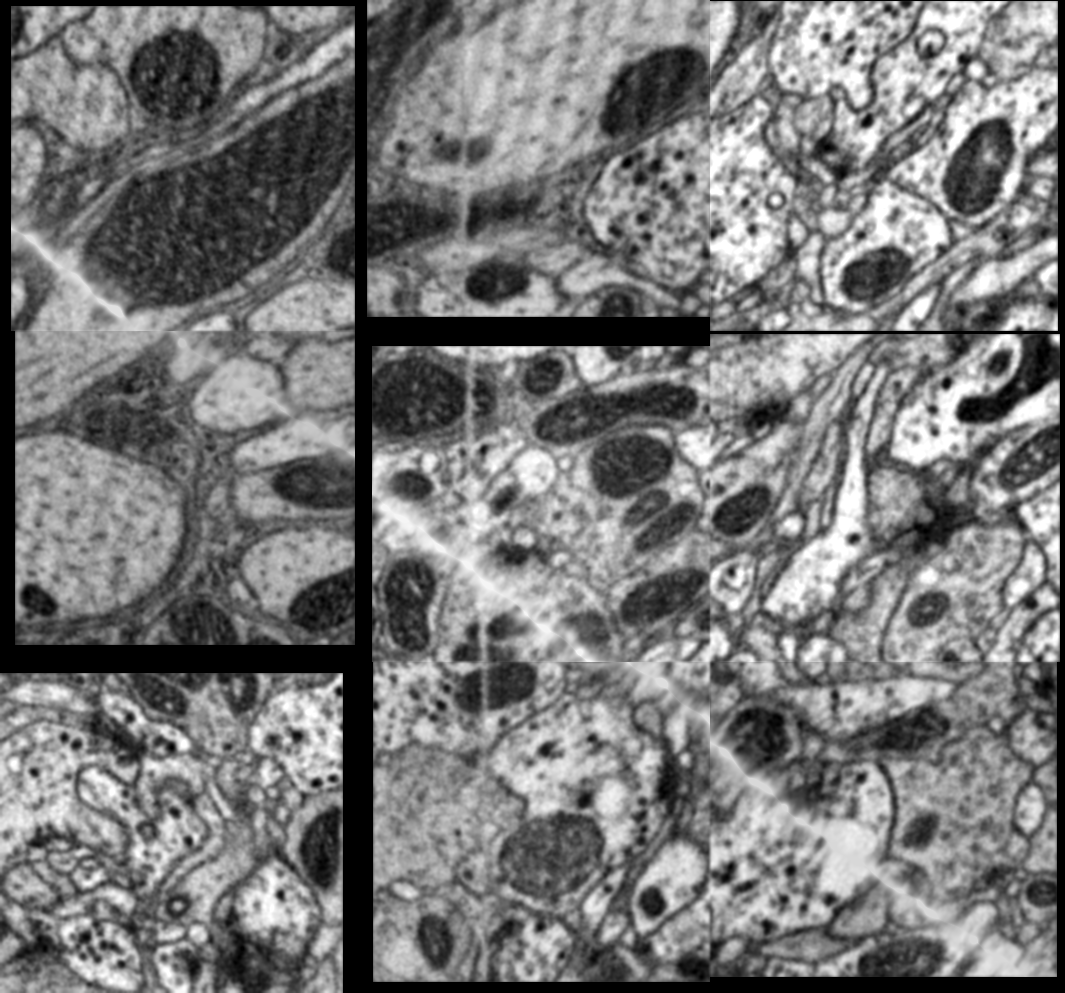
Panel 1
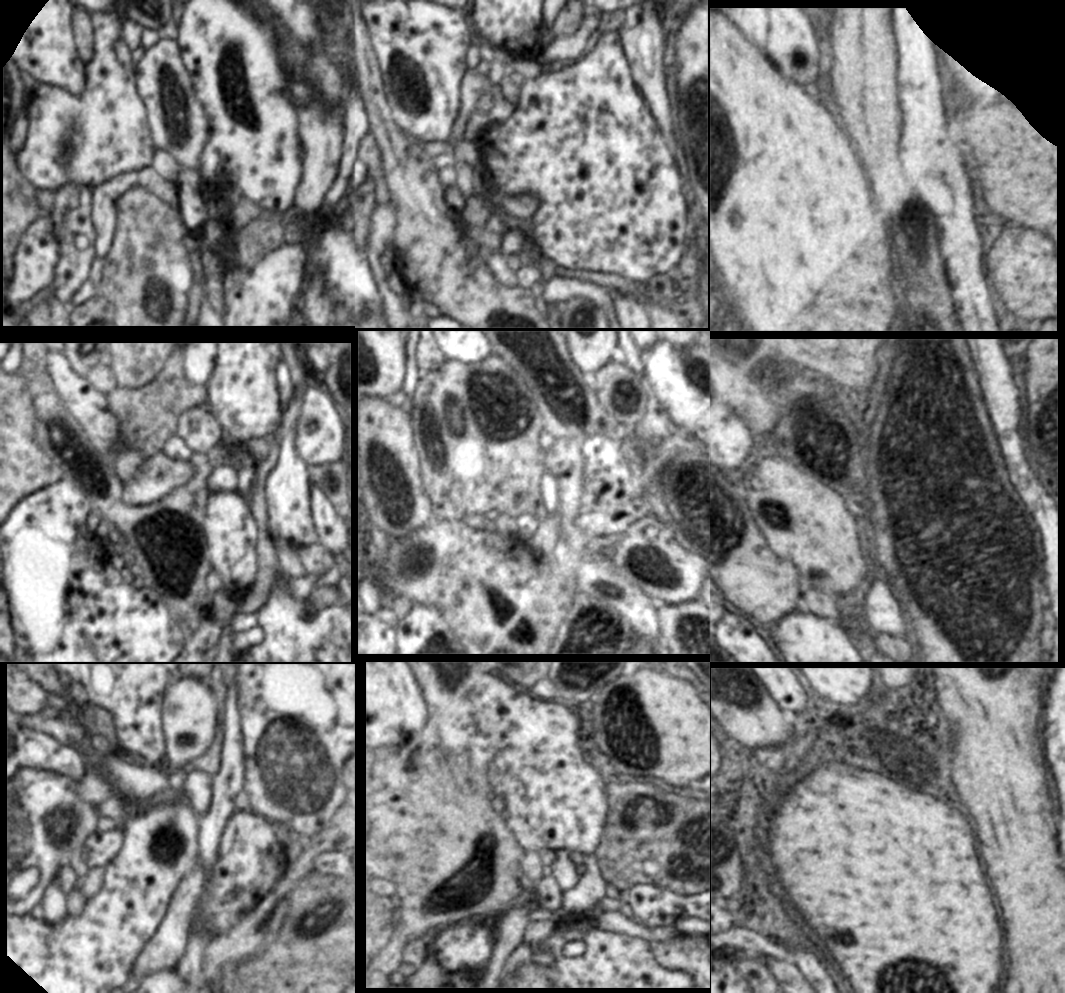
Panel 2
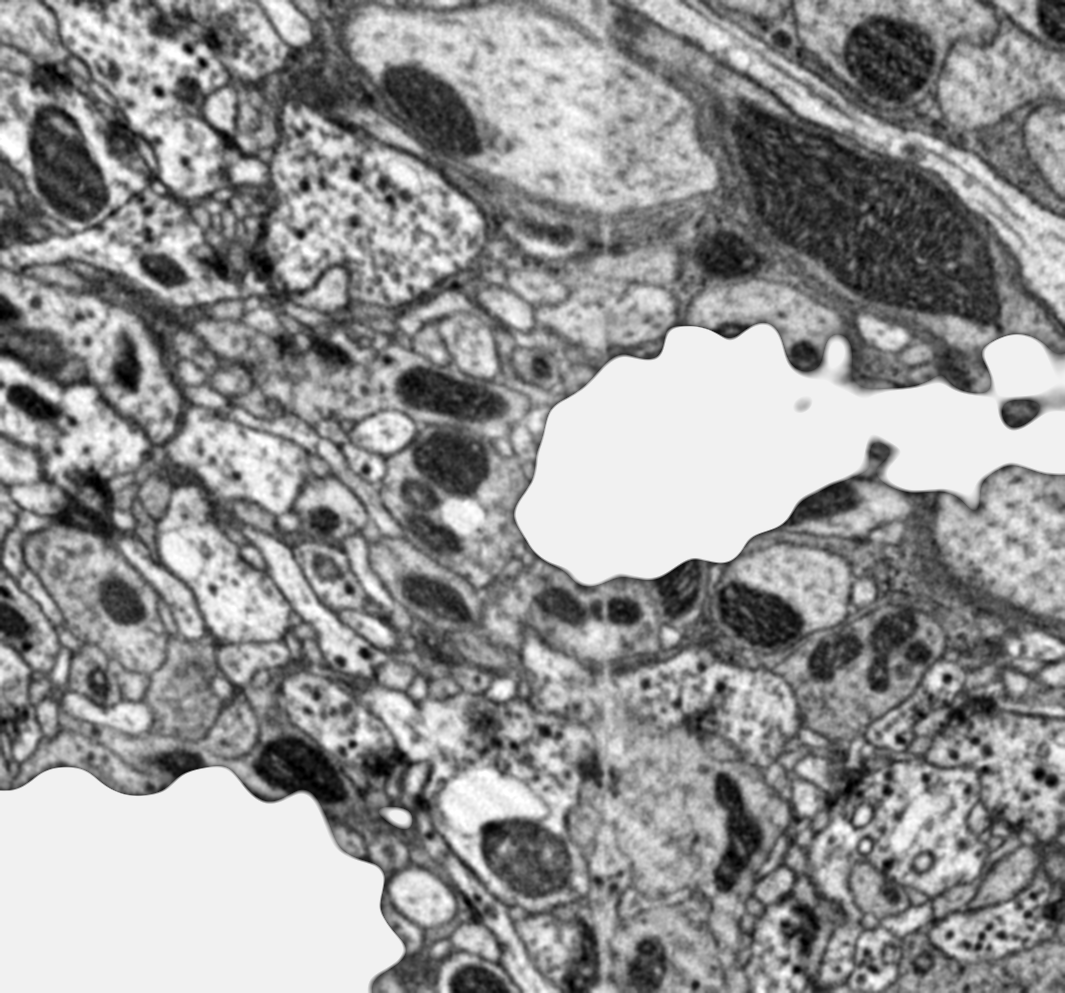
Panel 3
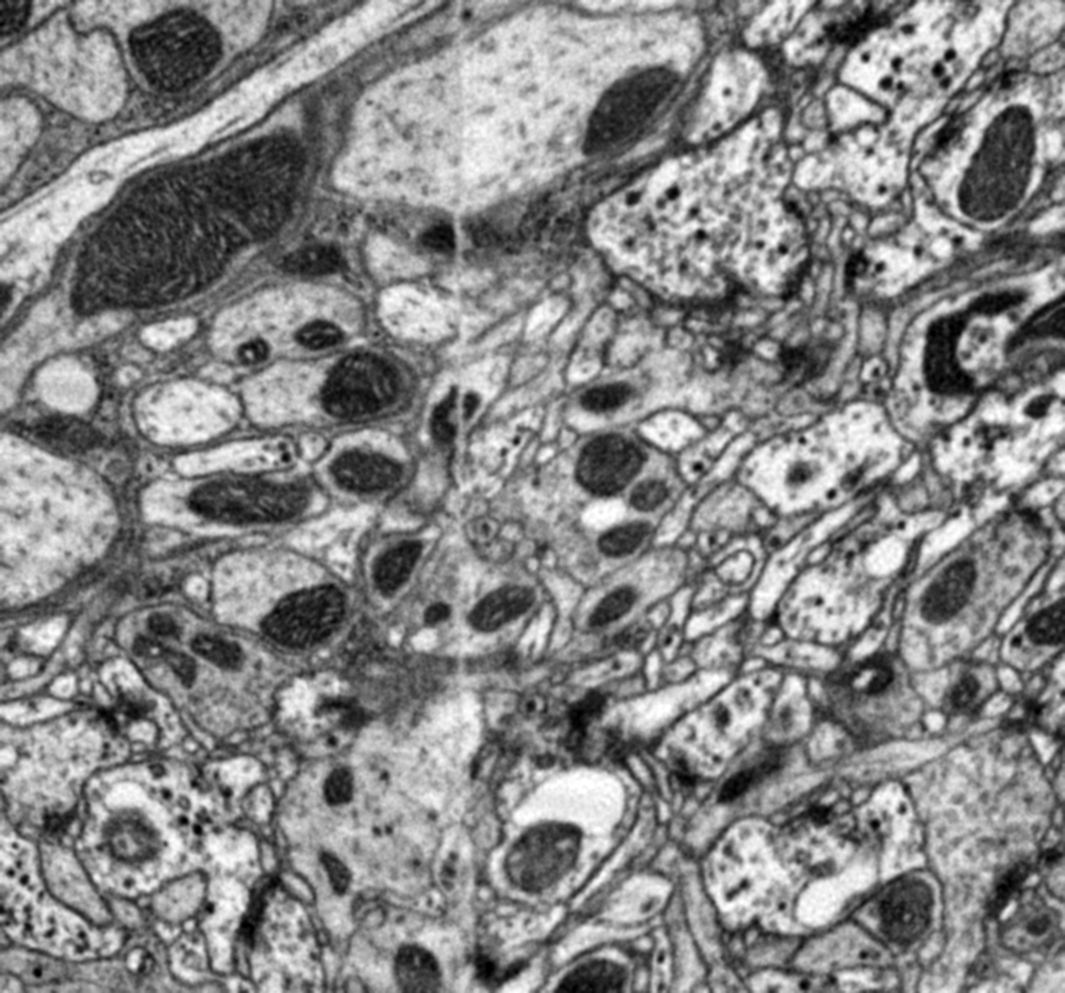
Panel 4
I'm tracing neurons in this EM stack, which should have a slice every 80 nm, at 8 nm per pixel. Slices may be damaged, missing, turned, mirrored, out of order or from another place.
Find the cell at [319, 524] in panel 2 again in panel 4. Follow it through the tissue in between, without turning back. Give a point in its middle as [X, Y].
[704, 623]

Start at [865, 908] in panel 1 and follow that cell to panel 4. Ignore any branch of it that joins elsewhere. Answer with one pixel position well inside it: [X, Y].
[849, 946]

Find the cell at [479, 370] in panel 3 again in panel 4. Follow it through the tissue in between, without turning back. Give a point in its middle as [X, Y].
[589, 356]

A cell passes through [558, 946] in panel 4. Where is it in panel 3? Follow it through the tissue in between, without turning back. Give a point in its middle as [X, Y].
[472, 938]

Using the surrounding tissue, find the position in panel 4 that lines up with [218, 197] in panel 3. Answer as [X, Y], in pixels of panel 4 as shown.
[846, 197]

